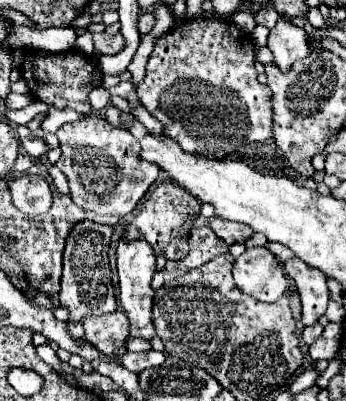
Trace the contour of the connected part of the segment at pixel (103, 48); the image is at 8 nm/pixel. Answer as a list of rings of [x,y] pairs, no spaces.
[[[93,33],[93,41],[95,41],[95,51],[101,55],[115,55],[123,49],[123,37],[121,33],[117,35],[109,35],[109,33]]]

